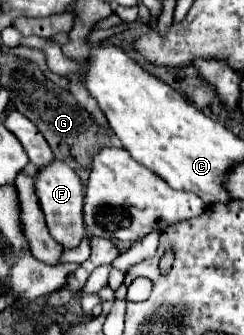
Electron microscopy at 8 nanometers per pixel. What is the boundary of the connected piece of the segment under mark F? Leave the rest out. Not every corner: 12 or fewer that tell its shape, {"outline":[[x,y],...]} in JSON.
{"outline":[[54,161],[36,177],[50,235],[66,249],[84,239],[84,187]]}

